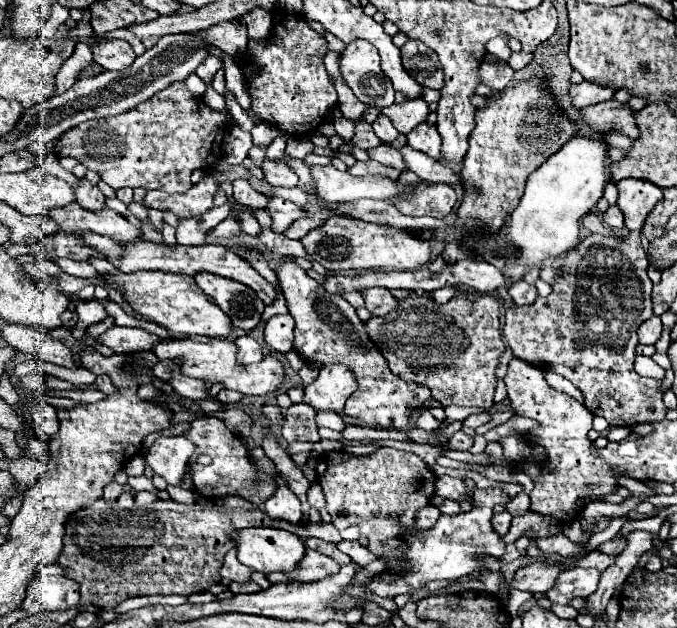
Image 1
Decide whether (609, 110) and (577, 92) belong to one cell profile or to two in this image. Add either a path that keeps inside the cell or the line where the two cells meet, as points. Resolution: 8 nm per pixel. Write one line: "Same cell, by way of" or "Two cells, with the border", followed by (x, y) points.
Two cells, with the border (579, 110), (582, 110), (584, 107), (589, 107), (590, 105), (597, 105), (598, 103), (613, 99)

